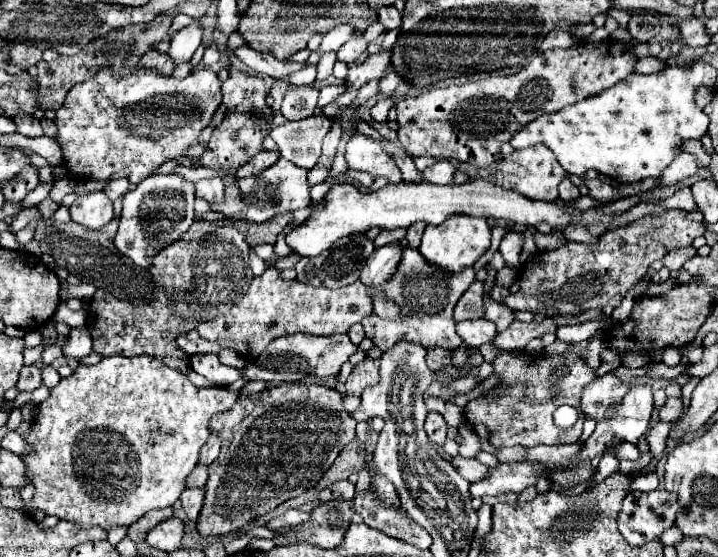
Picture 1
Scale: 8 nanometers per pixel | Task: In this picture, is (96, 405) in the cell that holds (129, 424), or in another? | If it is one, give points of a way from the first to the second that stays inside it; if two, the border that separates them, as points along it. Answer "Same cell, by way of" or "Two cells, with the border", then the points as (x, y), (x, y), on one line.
Same cell, by way of (111, 422)

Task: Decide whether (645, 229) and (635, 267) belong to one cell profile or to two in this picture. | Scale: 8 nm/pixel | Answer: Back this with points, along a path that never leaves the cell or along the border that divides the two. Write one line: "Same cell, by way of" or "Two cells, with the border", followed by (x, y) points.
Same cell, by way of (637, 262)

